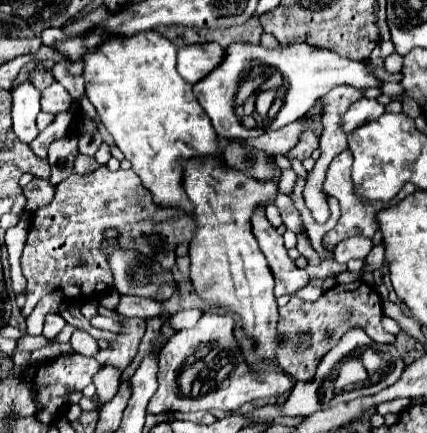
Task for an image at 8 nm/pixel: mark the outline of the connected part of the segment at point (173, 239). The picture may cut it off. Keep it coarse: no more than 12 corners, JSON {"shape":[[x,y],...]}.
{"shape":[[132,168],[72,174],[32,216],[28,318],[114,286],[104,234],[172,270],[192,238]]}

